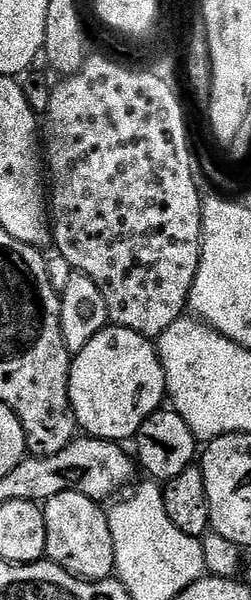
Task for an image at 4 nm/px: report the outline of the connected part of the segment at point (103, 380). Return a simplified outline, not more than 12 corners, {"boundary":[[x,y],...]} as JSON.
{"boundary":[[105,327],[69,365],[86,437],[132,441],[167,400],[156,343]]}

